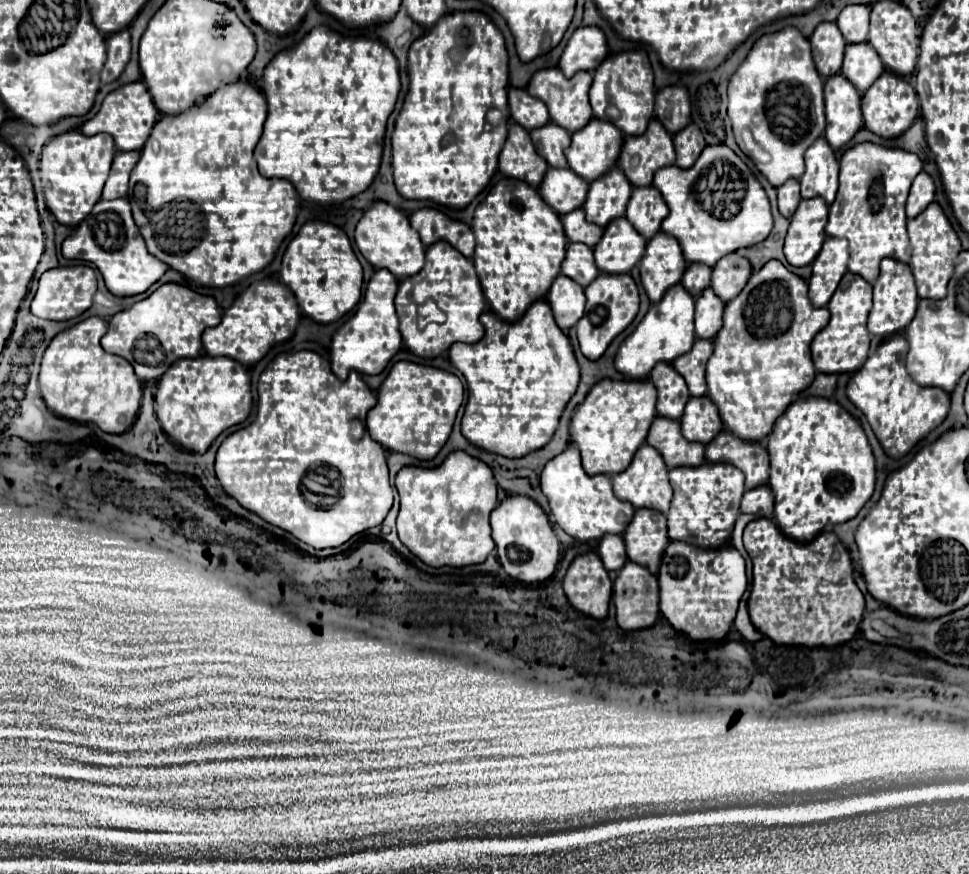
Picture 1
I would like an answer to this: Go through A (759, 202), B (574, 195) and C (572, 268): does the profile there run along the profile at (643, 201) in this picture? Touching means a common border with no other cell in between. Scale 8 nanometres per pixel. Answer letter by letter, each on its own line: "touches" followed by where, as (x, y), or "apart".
A: touches (665, 203)
B: apart
C: apart

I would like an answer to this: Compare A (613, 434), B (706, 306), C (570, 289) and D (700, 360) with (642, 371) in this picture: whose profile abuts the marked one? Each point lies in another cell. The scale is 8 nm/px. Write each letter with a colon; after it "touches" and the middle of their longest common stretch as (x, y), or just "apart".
A: touches (636, 379)
B: touches (694, 318)
C: apart
D: touches (685, 353)

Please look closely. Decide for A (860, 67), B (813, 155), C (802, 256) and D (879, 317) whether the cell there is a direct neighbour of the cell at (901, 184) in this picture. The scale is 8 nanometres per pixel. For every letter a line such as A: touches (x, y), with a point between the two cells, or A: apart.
A: apart
B: touches (839, 183)
C: touches (826, 221)
D: touches (881, 262)

